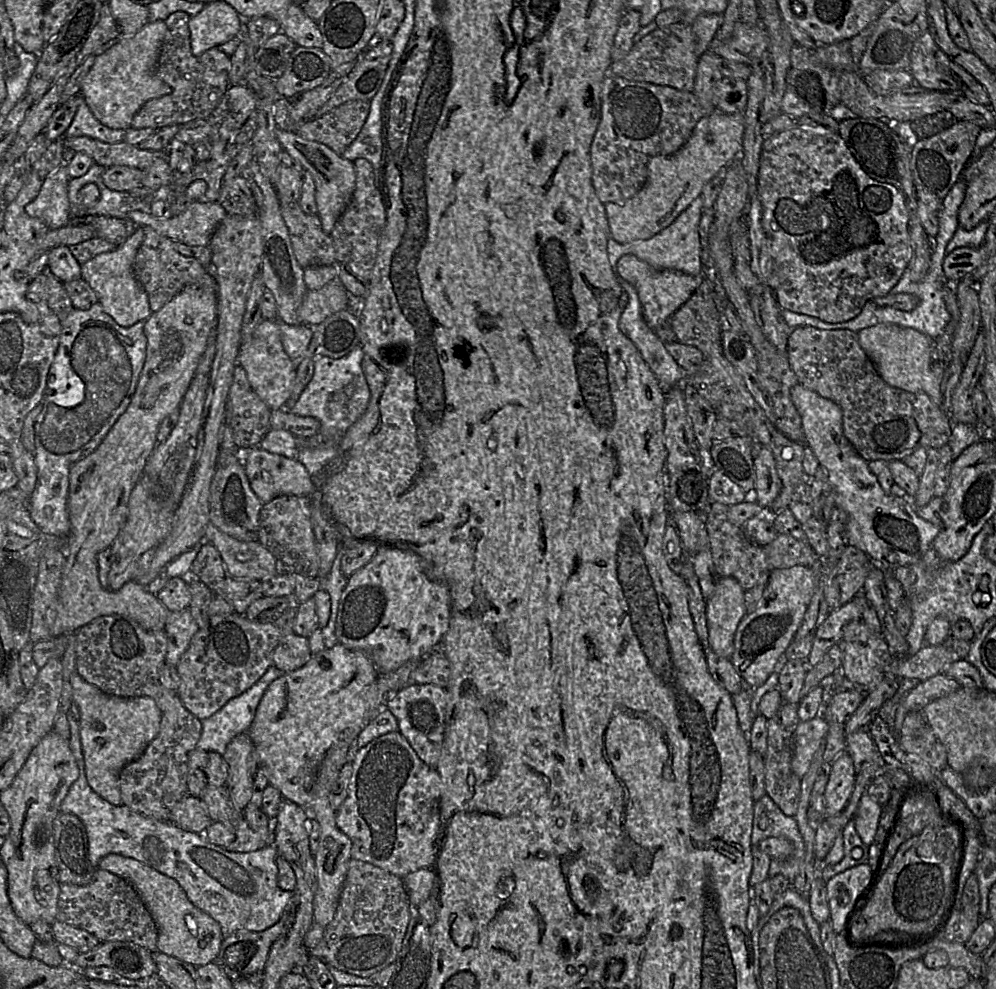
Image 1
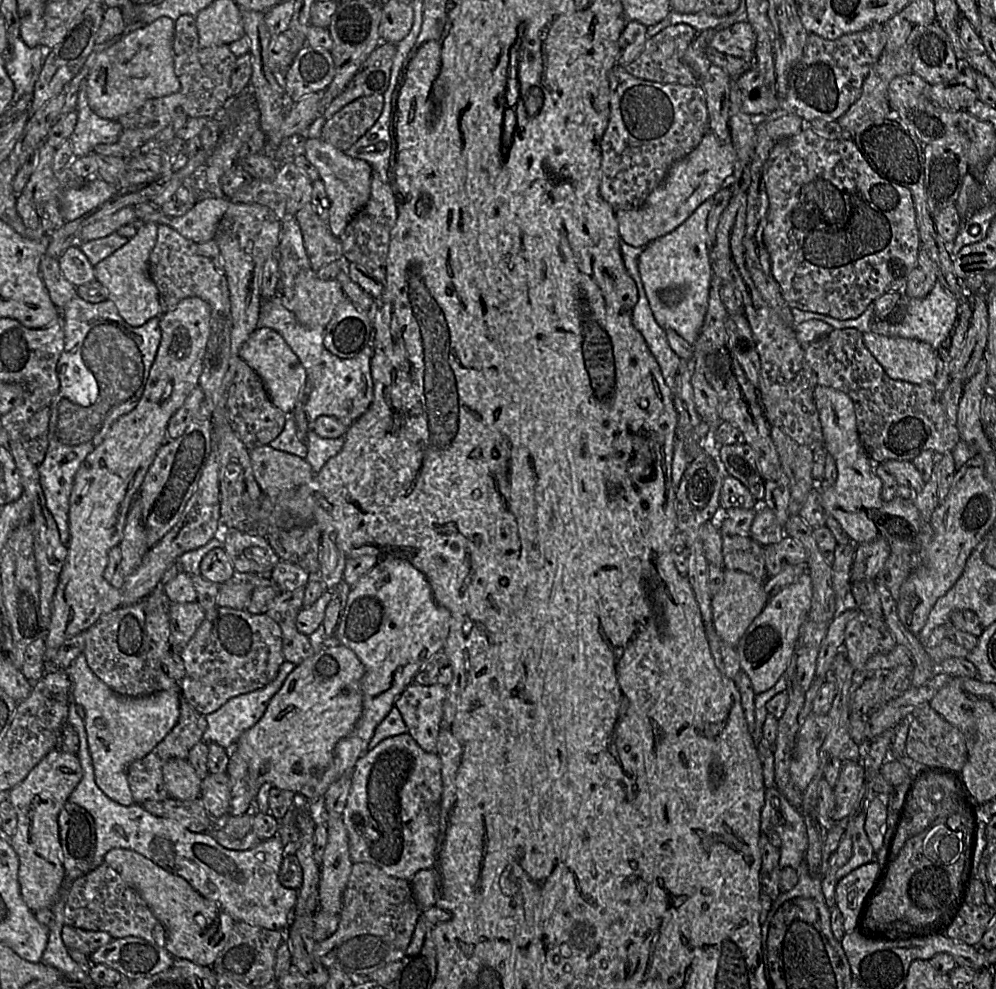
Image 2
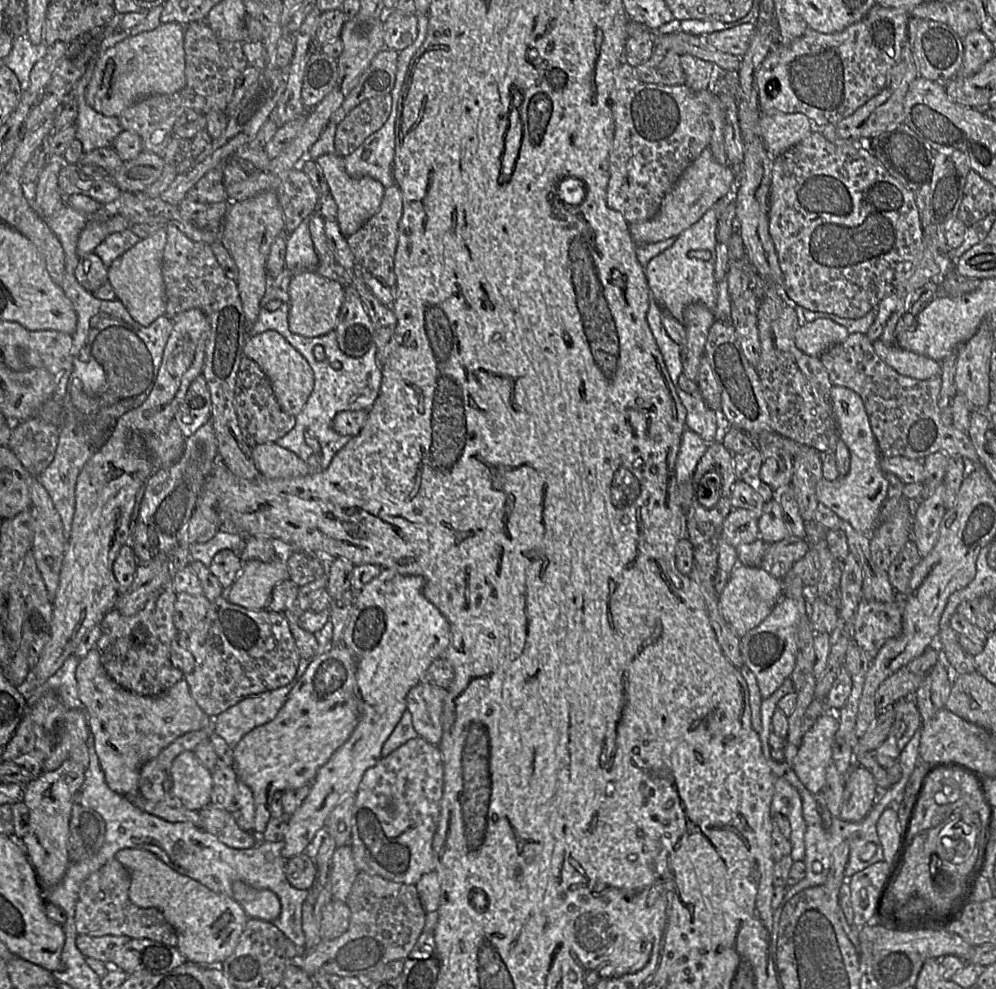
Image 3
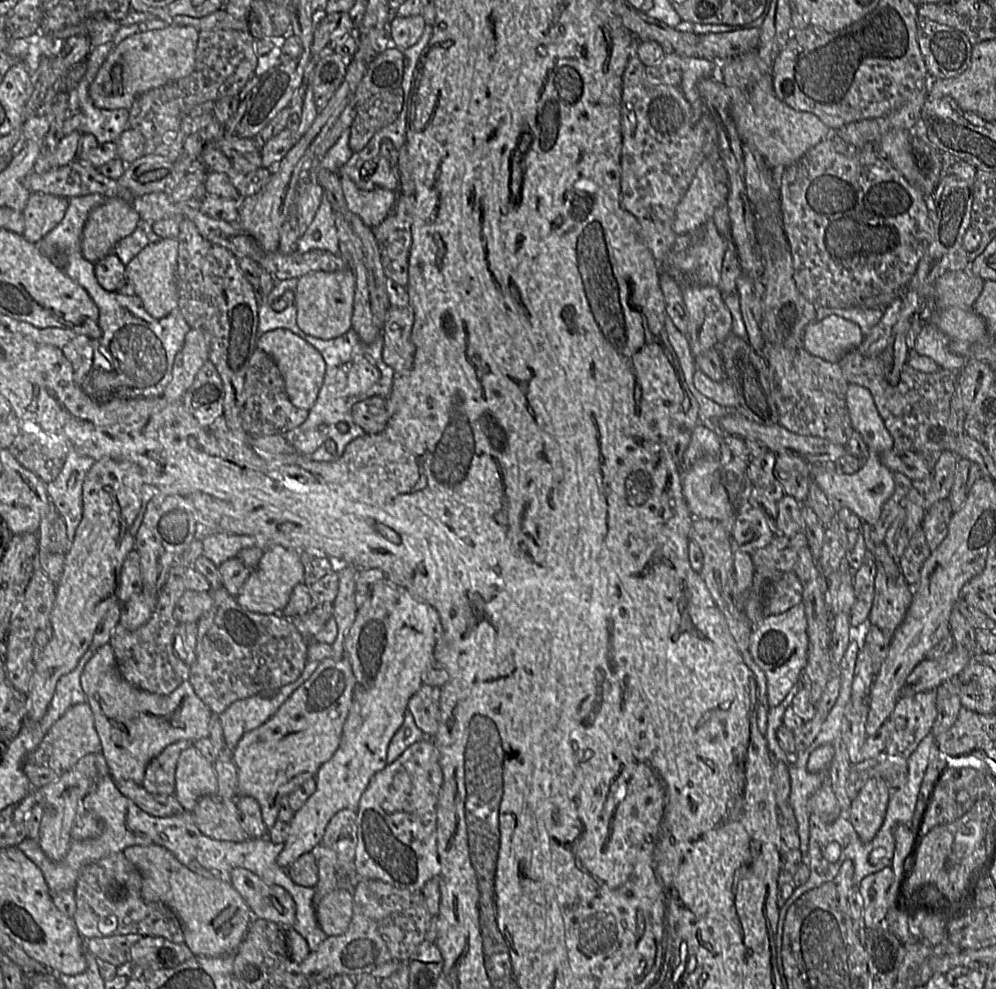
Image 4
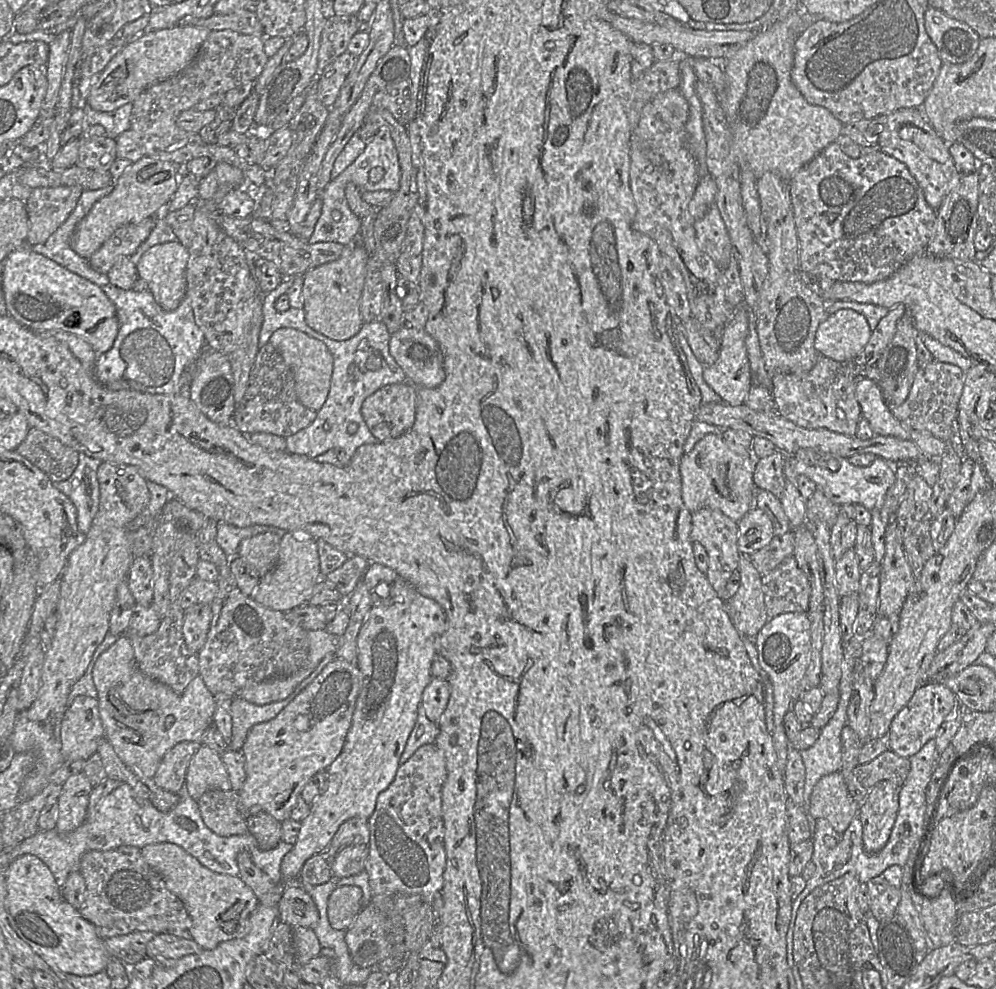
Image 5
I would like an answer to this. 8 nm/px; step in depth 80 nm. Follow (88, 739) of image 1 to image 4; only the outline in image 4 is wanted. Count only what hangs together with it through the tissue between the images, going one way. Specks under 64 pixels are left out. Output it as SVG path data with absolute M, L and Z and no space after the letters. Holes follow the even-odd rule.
M108 643L100 646L83 668L81 687L94 715L95 729L113 780L132 780L141 784L148 764L168 745L180 741L197 740L208 737L211 709L197 696L189 681L181 683L170 694L151 693L131 685L120 674L113 647Z

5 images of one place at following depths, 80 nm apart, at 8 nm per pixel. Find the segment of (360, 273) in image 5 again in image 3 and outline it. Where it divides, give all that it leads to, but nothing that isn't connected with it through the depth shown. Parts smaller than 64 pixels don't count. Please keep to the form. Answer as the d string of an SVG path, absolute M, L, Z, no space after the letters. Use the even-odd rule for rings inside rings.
M315 270L298 272L292 276L289 286L289 327L292 332L308 337L319 337L334 331L345 300L346 287L318 274Z

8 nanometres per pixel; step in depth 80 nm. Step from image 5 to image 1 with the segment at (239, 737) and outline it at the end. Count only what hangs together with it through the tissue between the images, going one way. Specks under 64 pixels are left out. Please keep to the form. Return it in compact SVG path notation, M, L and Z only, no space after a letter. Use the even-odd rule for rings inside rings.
M271 666L265 674L249 689L242 694L230 699L219 711L208 718L202 720L202 732L197 742L196 748L205 752L218 752L223 754L227 745L238 735L249 730L257 707L267 689L267 687L278 677L286 674L278 668Z

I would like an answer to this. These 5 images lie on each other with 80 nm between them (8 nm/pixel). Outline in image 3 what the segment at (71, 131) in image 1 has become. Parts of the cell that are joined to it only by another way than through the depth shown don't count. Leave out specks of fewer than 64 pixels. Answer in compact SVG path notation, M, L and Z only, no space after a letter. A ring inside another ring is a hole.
M96 56L89 62L84 75L73 90L73 96L78 103L75 139L81 142L84 153L96 148L113 146L116 138L123 131L119 117L98 113L86 100L87 87L94 74L97 58Z

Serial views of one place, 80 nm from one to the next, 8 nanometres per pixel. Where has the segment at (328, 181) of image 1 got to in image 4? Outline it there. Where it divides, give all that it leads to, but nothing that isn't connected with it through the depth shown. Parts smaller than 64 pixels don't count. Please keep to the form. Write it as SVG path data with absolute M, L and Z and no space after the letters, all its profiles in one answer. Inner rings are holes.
M339 171L336 174L341 182L348 210L357 215L365 225L372 228L378 226L391 210L396 200L395 192L380 187L370 191L361 190L349 176L341 174Z

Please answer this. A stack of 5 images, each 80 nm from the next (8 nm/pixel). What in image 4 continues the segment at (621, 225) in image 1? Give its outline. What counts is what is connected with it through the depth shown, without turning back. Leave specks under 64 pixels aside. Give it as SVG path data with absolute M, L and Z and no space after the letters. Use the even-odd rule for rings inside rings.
M704 159L676 208L674 232L679 236L697 231L727 201L728 195L728 183L718 179L712 163Z

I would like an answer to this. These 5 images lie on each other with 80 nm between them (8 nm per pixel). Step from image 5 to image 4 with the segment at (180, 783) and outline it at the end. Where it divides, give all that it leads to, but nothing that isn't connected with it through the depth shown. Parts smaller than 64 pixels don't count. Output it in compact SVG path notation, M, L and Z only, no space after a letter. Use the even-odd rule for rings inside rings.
M180 740L168 745L148 764L141 785L152 794L174 795L178 758L194 743L189 740Z

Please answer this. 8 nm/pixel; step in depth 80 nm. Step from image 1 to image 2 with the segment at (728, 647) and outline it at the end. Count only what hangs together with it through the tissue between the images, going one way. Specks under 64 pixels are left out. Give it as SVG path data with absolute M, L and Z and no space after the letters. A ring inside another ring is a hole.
M725 570L724 582L712 596L712 622L718 636L731 646L737 643L752 621L762 612L770 594L765 591L764 580L739 570Z

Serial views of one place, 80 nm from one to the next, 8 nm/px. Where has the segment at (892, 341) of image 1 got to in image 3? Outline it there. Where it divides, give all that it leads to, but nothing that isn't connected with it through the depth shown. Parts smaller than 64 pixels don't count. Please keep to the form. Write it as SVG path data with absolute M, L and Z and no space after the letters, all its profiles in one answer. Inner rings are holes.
M882 340L872 342L877 355L899 374L918 380L938 377L941 373L940 363L923 355L900 348L888 346Z

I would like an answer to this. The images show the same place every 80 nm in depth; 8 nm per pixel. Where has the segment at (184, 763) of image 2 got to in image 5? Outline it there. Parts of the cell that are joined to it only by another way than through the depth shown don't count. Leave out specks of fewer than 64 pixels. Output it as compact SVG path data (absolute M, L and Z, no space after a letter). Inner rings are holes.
M201 746L189 762L184 788L195 800L211 789L230 790L221 755L207 746Z

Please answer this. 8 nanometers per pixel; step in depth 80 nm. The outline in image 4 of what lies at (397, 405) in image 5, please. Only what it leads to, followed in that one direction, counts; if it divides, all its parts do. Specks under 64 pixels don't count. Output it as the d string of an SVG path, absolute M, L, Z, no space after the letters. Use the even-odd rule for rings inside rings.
M372 396L355 404L352 418L366 434L381 433L389 420L387 397Z

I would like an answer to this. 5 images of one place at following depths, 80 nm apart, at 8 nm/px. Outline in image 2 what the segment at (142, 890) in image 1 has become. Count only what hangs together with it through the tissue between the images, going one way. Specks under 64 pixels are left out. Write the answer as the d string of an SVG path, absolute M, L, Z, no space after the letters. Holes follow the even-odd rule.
M116 848L104 857L104 863L117 871L124 882L141 897L166 930L164 948L176 959L212 967L229 940L235 921L219 905L202 896L184 878L172 874L143 855Z

